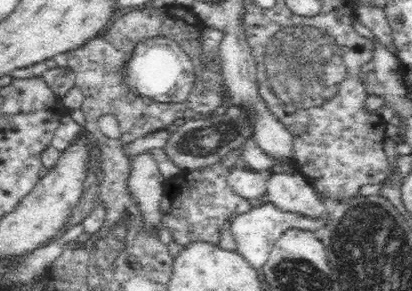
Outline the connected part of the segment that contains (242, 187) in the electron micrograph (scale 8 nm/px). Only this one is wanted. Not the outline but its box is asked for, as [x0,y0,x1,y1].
[226,168,267,202]

